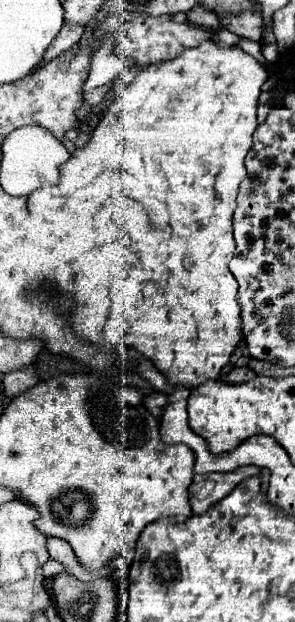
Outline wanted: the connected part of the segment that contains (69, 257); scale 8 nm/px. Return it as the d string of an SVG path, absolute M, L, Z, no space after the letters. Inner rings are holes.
M208 38L204 40L204 44L196 48L186 48L174 60L150 64L148 68L140 70L140 74L132 80L132 84L126 90L120 90L116 94L116 102L112 103L108 112L102 116L86 148L76 150L70 156L70 160L62 164L60 184L42 186L28 196L28 206L30 208L36 206L34 216L62 216L62 234L58 238L62 242L58 242L58 246L50 246L50 250L46 246L46 250L38 252L42 254L42 258L38 260L50 262L46 264L46 268L40 268L40 278L46 280L46 284L64 292L60 294L64 296L60 300L62 306L68 308L70 312L70 322L76 328L76 334L102 348L132 346L140 350L144 356L148 356L168 376L170 382L184 384L188 388L194 388L204 380L216 380L222 368L228 364L232 350L242 340L242 316L236 296L238 284L232 272L228 270L228 262L234 254L232 214L236 208L238 186L246 178L244 158L252 148L252 134L258 128L256 110L258 110L258 98L262 94L262 84L266 80L268 80L268 72L262 64L258 64L238 44L220 46L218 38Z

